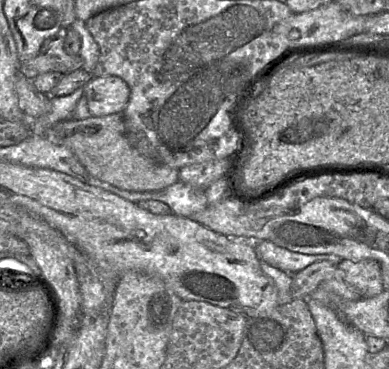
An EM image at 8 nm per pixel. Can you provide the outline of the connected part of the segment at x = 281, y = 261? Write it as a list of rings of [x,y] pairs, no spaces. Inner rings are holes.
[[[260,241],[256,247],[256,253],[262,262],[267,263],[290,275],[294,275],[310,264],[328,260],[338,265],[341,258],[326,254],[302,254],[280,247],[271,241]]]

